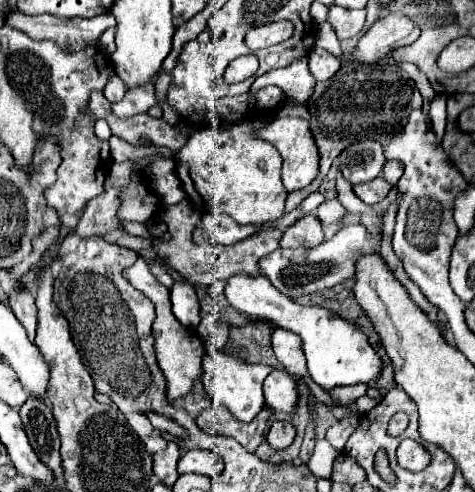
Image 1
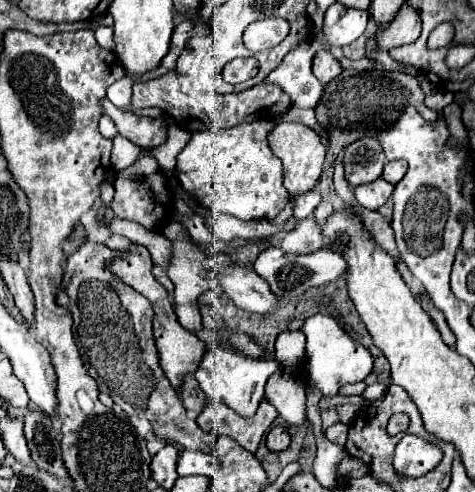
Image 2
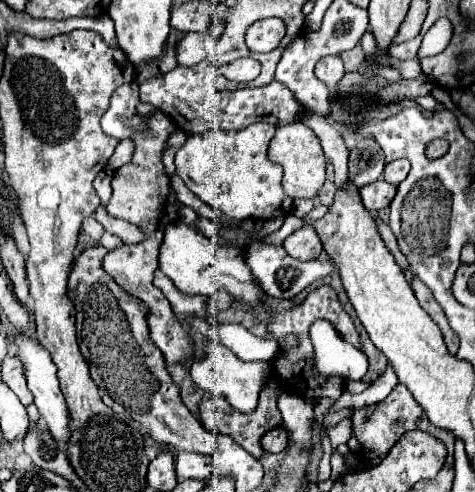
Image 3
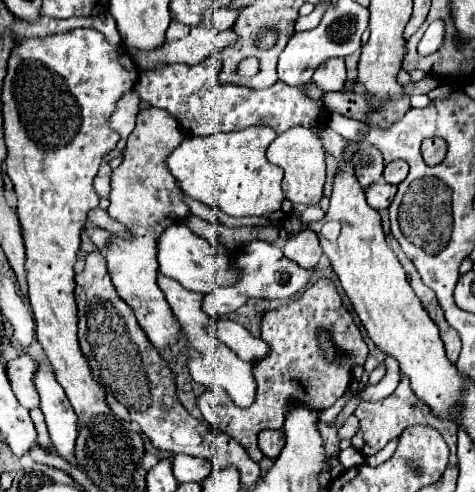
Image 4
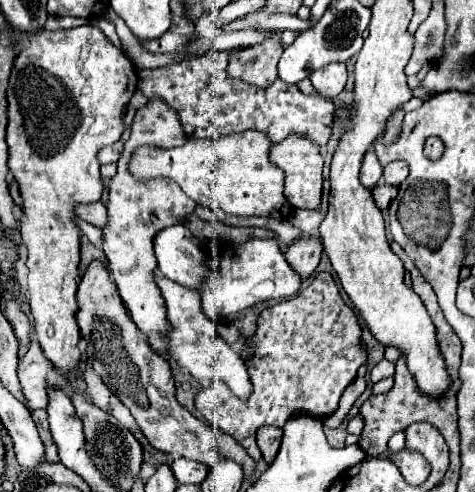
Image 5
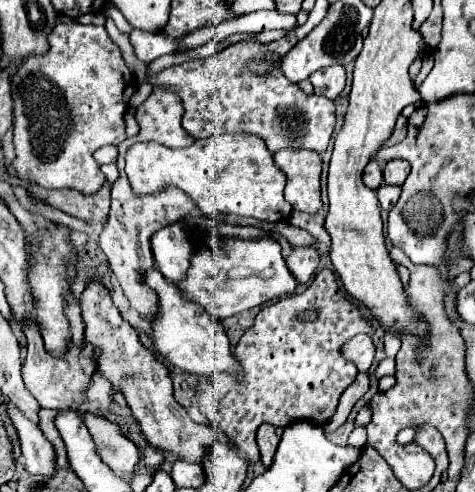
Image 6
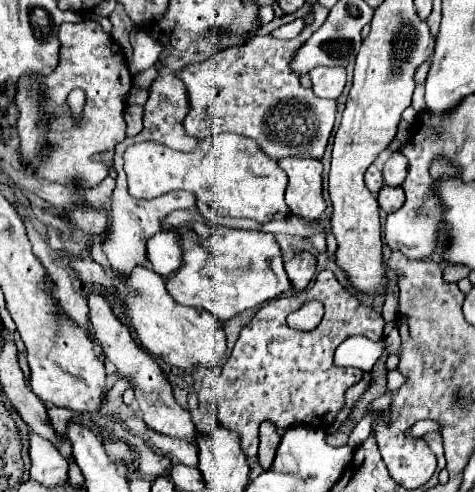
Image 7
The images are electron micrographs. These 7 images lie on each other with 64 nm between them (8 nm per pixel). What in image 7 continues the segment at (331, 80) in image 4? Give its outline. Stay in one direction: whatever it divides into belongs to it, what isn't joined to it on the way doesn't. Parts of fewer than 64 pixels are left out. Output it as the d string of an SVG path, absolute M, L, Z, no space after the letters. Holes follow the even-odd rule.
M320 66L310 72L310 78L312 78L312 90L316 96L336 100L346 86L346 68Z

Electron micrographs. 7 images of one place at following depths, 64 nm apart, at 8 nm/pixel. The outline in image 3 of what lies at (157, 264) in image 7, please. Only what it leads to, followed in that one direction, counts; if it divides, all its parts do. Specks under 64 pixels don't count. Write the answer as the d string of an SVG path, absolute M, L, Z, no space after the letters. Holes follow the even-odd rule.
M180 220L172 222L166 228L159 248L158 261L159 269L176 284L176 288L180 288L180 292L210 296L219 290L226 290L234 294L240 302L246 302L250 306L260 304L262 290L252 278L250 268L242 258L242 250L228 244L214 244Z

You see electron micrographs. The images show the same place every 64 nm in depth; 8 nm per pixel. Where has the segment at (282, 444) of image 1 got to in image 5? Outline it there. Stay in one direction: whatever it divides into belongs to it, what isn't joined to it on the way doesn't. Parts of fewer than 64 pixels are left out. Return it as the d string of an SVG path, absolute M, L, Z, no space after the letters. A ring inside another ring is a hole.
M262 426L256 434L256 440L258 440L258 448L262 452L262 458L266 460L266 464L272 464L274 456L278 454L280 442L282 442L282 428Z

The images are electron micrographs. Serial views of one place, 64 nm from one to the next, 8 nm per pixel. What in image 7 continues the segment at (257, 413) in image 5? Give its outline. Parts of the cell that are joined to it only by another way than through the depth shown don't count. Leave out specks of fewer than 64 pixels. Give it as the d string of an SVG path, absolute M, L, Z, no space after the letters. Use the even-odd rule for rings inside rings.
M322 270L314 284L308 288L308 292L302 292L308 296L308 300L320 300L326 308L322 322L312 330L312 332L298 332L292 330L286 324L286 316L300 308L300 294L290 294L278 300L272 300L268 304L264 304L256 316L250 320L250 324L246 324L240 332L240 338L236 340L232 354L228 358L228 362L222 366L222 372L212 388L212 396L208 398L210 406L214 408L216 420L230 428L240 432L242 438L242 450L246 452L246 456L256 456L258 454L258 428L264 420L270 420L272 424L280 426L280 428L292 428L292 426L300 426L306 424L306 428L320 428L324 432L330 430L330 426L334 424L332 418L338 416L338 412L344 408L344 394L350 386L358 384L364 376L364 372L360 368L338 368L334 366L334 350L338 348L338 344L342 344L346 338L350 336L366 336L370 340L382 340L382 332L384 332L384 318L380 312L376 312L372 306L358 302L356 296L352 296L350 290L346 290L336 276L330 270Z

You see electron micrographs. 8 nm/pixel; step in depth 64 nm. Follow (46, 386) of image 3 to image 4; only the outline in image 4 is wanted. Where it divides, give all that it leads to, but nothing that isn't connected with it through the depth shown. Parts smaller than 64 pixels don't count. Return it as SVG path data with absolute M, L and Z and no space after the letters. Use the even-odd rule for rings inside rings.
M38 358L40 366L36 372L36 388L40 392L40 410L46 416L48 432L52 438L52 444L60 458L64 458L68 464L78 466L76 462L76 438L78 438L78 418L62 390L62 386L56 382L56 376L52 372L52 366L46 358Z

